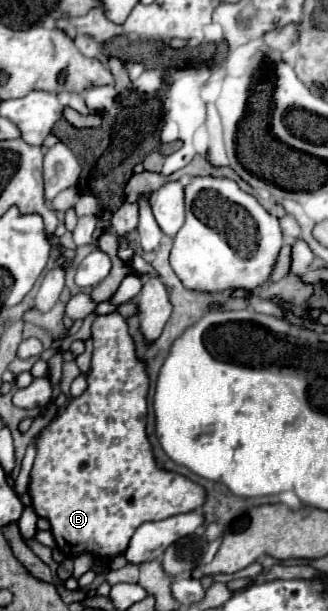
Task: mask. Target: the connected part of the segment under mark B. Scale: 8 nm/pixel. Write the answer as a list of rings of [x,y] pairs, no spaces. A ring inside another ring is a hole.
[[[119,313],[99,315],[93,323],[93,359],[87,385],[85,393],[73,399],[61,415],[37,433],[37,455],[29,475],[29,495],[35,513],[49,521],[53,539],[65,555],[77,557],[89,553],[95,559],[113,559],[127,551],[129,539],[139,525],[199,509],[205,501],[205,489],[183,475],[157,467],[153,459],[145,433],[149,377],[145,365],[135,357],[133,339]]]

